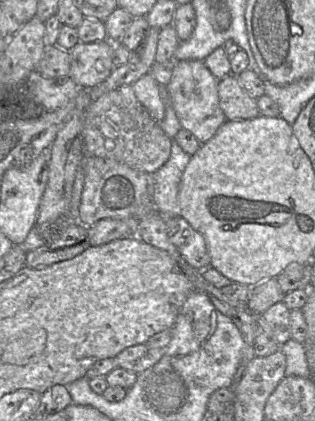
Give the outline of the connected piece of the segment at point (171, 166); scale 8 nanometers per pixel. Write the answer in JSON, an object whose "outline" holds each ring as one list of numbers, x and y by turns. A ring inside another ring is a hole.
{"outline":[[173,140,167,162,152,174,153,202,163,218,180,215,178,203,179,185,191,155]]}

